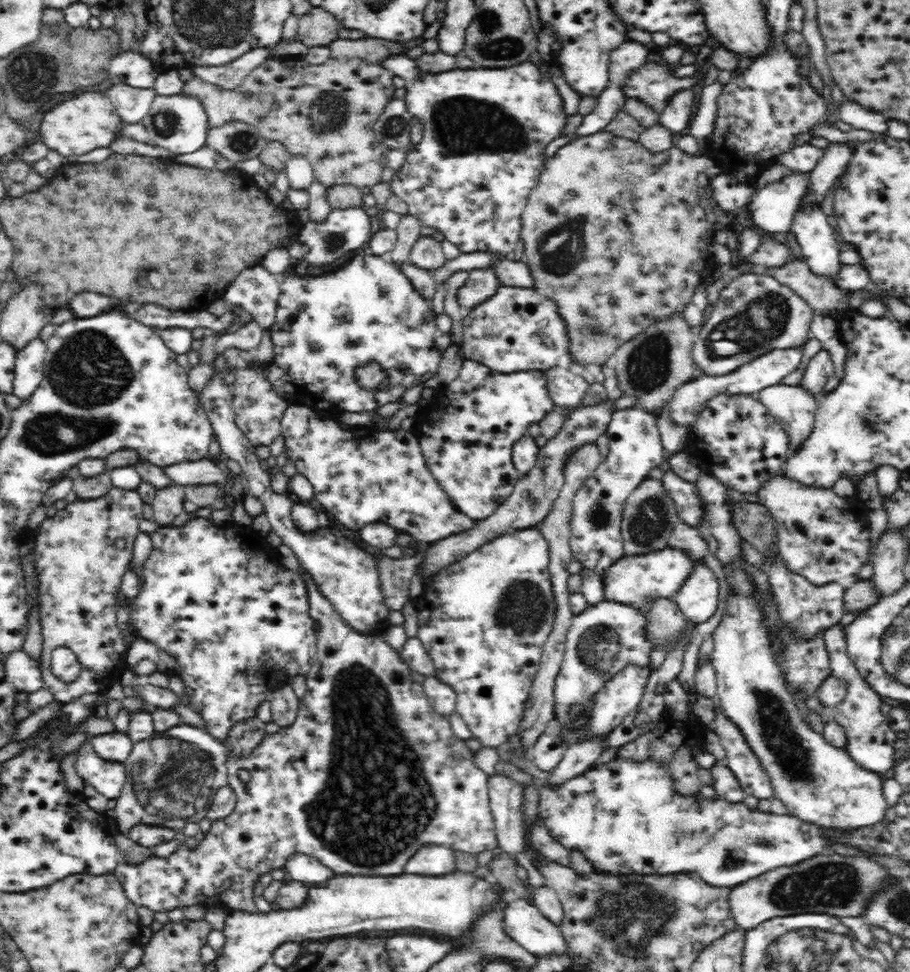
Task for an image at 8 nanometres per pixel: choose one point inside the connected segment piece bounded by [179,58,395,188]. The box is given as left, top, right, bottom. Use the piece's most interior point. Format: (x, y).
(325, 112)

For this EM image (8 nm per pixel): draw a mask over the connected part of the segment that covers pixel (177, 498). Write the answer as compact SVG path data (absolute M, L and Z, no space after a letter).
M184 485L160 489L156 498L151 502L154 510L154 520L158 522L160 527L172 525L174 518L184 511L183 498L185 490Z

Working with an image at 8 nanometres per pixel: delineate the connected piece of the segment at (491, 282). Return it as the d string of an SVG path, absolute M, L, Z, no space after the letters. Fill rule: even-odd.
M484 267L483 269L472 269L464 286L458 289L458 302L461 306L472 306L488 300L488 298L498 294L503 286L500 275L496 273L494 267Z

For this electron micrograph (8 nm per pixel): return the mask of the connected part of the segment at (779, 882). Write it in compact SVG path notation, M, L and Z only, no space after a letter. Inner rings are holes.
M837 853L816 856L793 866L782 866L770 870L730 889L730 894L728 894L729 916L732 917L736 925L740 925L747 930L756 928L757 924L767 918L789 914L826 912L826 914L834 914L834 916L839 917L861 916L864 902L870 898L874 889L878 888L888 878L888 875L889 872L886 868L865 857L850 858L840 856Z

